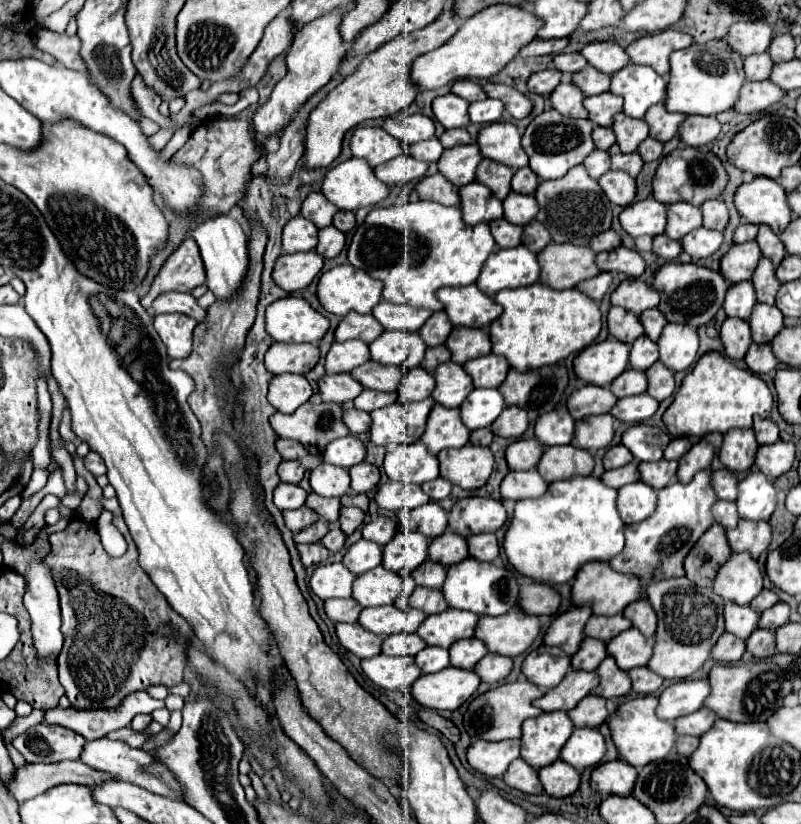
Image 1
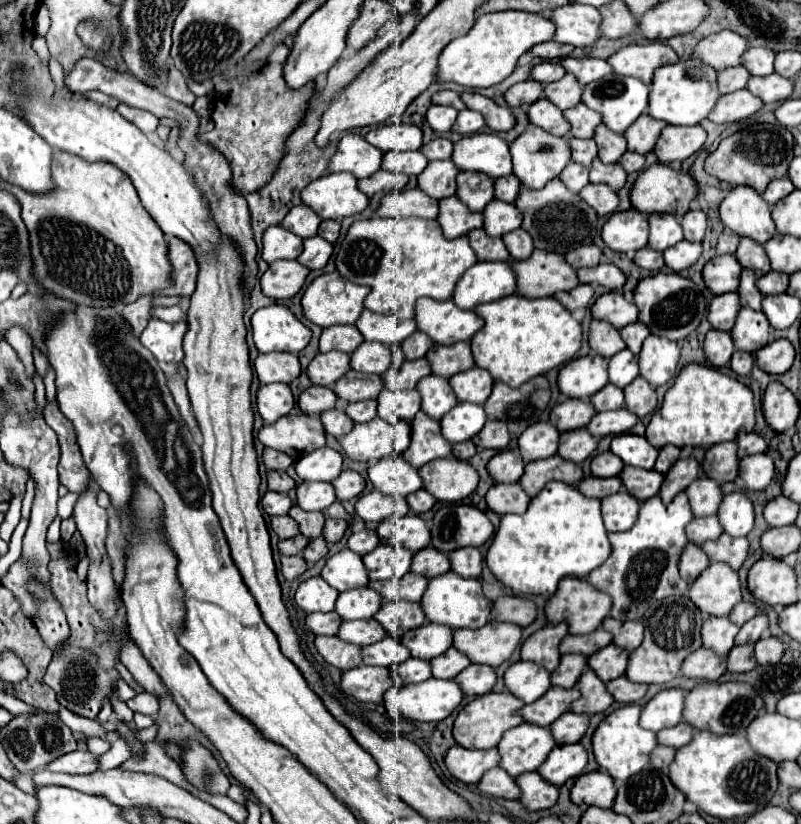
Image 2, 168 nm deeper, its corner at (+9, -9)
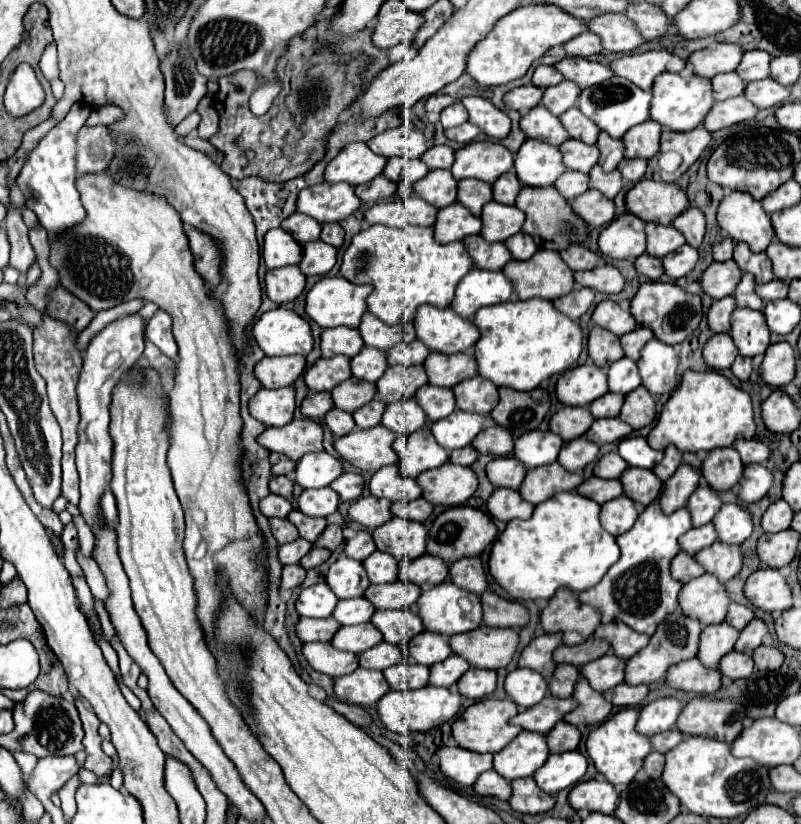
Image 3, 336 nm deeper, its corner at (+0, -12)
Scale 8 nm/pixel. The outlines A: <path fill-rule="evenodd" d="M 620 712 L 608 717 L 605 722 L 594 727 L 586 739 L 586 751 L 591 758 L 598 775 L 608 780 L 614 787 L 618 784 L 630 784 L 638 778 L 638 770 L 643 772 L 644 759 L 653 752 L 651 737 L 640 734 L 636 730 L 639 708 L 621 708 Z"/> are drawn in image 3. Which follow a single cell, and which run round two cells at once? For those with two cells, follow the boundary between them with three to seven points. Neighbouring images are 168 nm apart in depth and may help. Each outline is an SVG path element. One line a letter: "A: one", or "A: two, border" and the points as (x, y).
A: one

